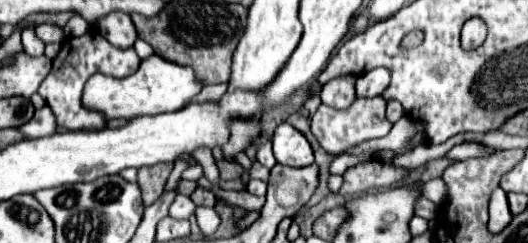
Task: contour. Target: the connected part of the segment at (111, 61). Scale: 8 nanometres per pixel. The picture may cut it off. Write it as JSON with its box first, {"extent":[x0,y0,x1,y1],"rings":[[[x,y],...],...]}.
{"extent":[38,27,140,131],"rings":[[[90,27],[88,33],[84,33],[82,37],[66,37],[62,41],[60,53],[52,61],[52,71],[42,81],[38,93],[46,103],[50,99],[50,109],[54,111],[56,121],[62,129],[70,129],[70,131],[76,131],[76,129],[102,129],[102,127],[106,127],[106,117],[98,115],[94,111],[86,111],[80,105],[84,83],[94,73],[104,73],[104,75],[112,75],[112,77],[128,77],[130,73],[136,71],[138,65],[140,65],[140,59],[138,59],[134,49],[118,49],[118,47],[110,45],[98,33],[96,27]]]}

